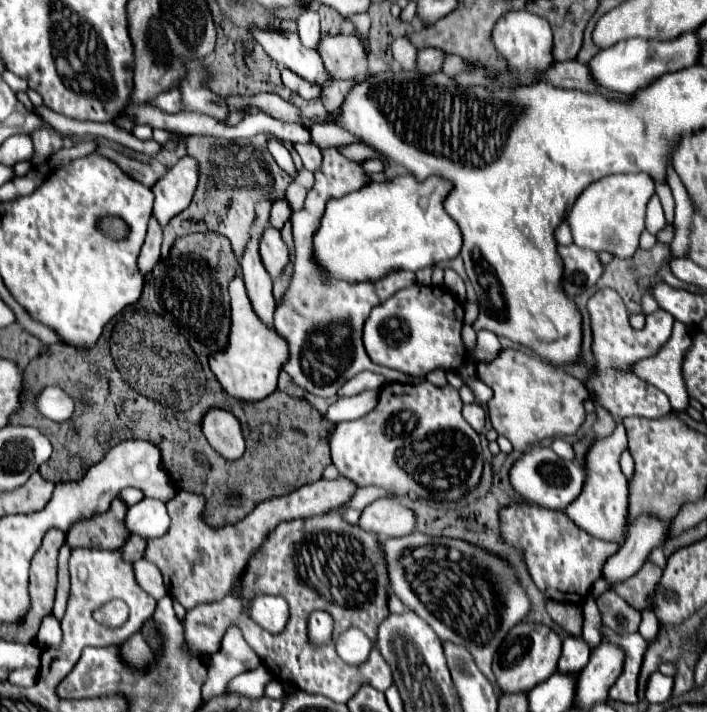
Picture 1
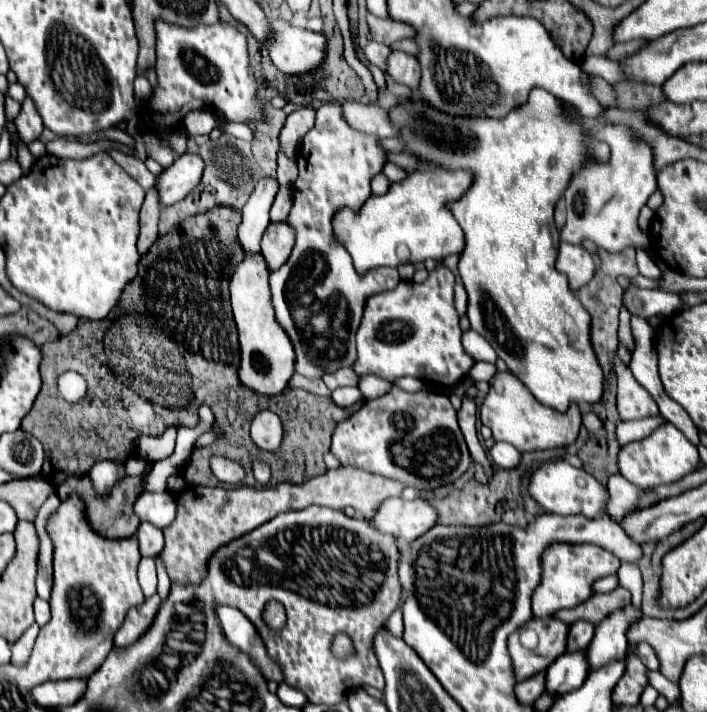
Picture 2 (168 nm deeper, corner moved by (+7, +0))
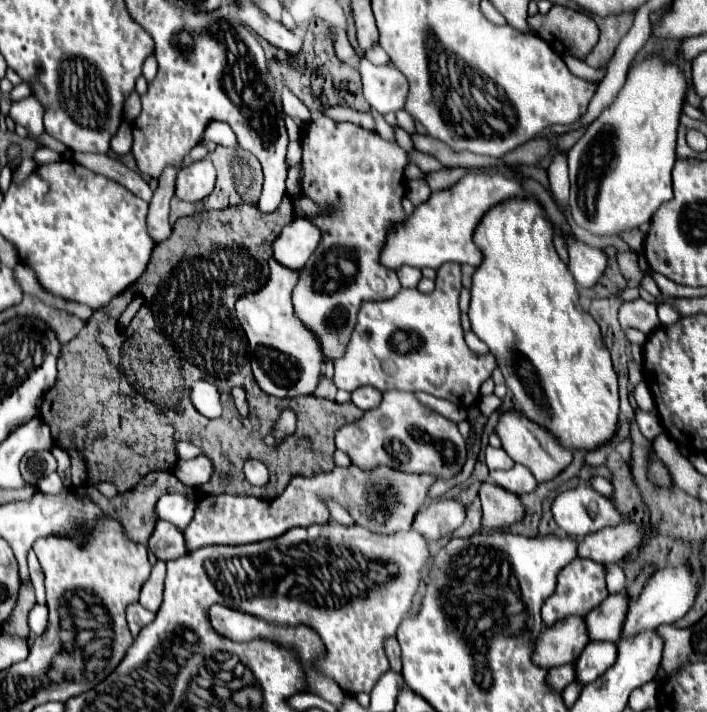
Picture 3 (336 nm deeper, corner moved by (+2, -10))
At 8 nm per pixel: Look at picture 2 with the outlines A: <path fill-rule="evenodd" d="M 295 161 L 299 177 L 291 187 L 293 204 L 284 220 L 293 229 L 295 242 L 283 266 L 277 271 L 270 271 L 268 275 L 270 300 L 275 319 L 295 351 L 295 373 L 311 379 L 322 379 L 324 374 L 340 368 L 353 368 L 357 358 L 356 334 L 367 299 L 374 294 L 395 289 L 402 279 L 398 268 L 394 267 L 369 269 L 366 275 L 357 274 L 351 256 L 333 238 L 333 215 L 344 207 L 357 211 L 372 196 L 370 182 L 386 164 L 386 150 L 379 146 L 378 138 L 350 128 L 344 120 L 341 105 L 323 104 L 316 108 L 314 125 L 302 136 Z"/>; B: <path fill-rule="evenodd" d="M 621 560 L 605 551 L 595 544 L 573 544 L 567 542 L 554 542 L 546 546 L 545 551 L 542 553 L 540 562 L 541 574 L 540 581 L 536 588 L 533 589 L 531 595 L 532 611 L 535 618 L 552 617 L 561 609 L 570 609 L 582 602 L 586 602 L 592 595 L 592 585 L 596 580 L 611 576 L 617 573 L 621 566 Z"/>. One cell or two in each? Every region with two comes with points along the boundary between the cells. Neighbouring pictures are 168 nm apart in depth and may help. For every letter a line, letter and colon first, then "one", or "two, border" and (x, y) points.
A: one
B: one

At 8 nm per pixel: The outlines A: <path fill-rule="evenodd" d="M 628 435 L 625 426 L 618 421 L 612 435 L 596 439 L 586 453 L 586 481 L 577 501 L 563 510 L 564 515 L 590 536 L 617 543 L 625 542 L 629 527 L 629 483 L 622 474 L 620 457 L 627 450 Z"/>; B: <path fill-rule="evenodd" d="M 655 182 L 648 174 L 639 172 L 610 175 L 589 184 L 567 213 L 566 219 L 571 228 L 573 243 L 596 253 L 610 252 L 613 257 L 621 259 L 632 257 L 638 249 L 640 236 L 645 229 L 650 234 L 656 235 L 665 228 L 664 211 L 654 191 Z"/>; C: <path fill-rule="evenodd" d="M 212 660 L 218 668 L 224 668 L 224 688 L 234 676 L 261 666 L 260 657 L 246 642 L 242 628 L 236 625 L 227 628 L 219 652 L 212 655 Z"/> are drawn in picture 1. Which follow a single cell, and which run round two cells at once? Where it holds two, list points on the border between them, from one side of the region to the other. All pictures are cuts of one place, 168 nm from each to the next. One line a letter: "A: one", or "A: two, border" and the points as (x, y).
A: one
B: two, border (655, 193), (649, 198), (646, 205), (644, 220), (646, 228)
C: one

